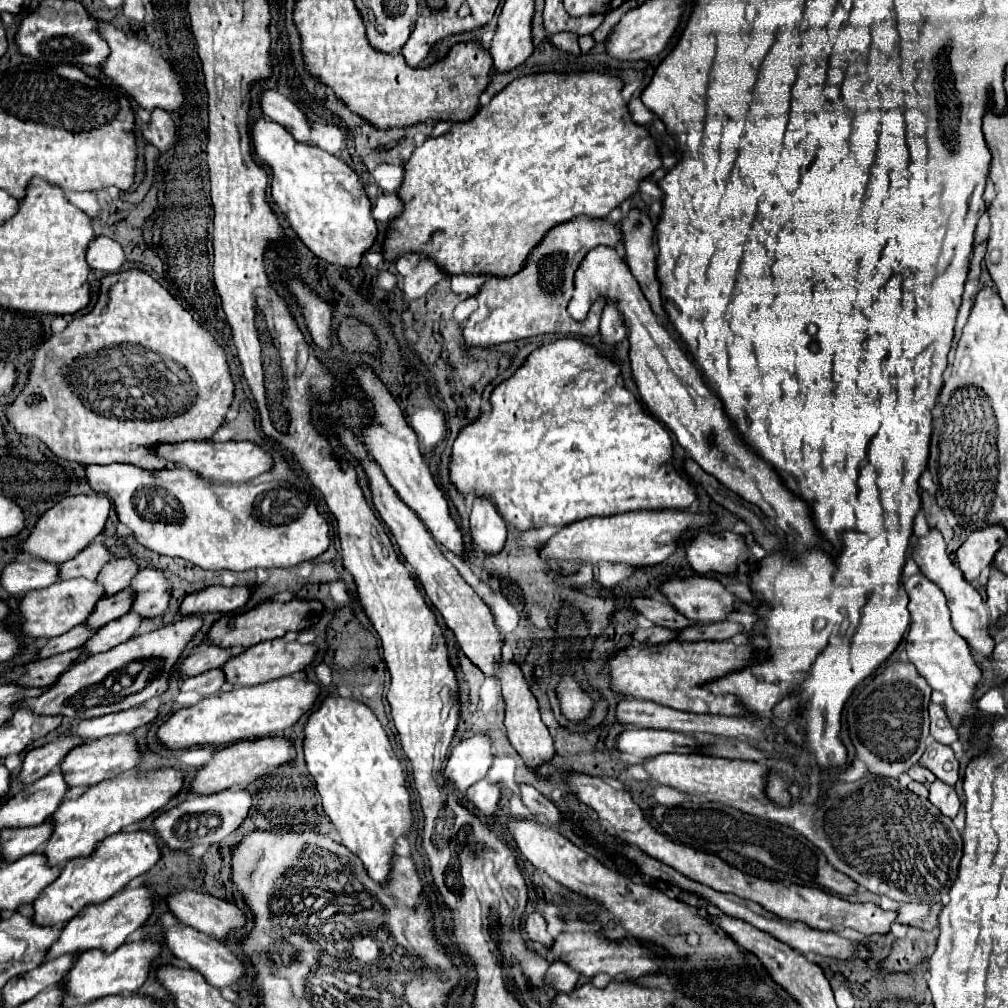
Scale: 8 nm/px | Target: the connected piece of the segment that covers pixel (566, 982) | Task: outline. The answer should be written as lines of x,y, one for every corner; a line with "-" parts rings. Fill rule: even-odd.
554,961
548,969
548,981
560,993
570,993
576,989
580,975
574,969
570,969
564,961

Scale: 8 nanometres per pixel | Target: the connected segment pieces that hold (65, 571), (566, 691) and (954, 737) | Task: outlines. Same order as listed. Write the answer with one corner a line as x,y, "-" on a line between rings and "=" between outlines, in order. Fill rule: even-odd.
94,541
90,543
82,553
78,553
74,559
60,565
60,579
74,579
74,577
86,577
96,579
100,569
108,563
110,551
104,543
=
560,675
556,697
558,697
558,703
560,703
562,715
570,723
586,721
590,717
592,709
594,709
594,701
590,699
590,695
584,693
580,683
570,675
=
930,703
930,733
942,745
952,745
954,741
958,741
958,733
952,727
948,715
940,705
934,703

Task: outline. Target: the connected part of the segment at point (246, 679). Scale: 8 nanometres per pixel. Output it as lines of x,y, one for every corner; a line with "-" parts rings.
272,639
272,641
262,641
248,651
232,657
222,671
226,673
226,681
234,687
244,687
244,685
258,685
266,683
272,679
280,679
286,675
294,675
302,669
306,669
318,653
316,645
302,645
300,641
284,641
284,639

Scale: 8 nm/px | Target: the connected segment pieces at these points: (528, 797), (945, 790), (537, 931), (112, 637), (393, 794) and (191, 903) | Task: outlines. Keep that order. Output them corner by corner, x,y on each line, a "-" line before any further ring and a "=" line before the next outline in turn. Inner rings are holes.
520,785
520,791
522,791
522,803
524,803
528,809
534,809
534,811
546,815
552,825
558,825
558,823
560,823
560,819
562,819
560,811
558,811
558,809
554,807
554,803
550,803
542,793
538,793
538,791
536,791
534,787
530,787
530,785
=
938,779
930,785
930,797
928,799
946,817
952,817
954,819
958,815
958,811
960,811
960,799
958,799
954,787
950,787
950,785
946,785
946,783
938,781
=
536,911
534,913
528,913
528,917
524,921
524,931
526,931
526,937
530,941
536,941
536,943
540,943
544,947
550,947
554,943
554,939
546,931
544,917
540,913
536,913
=
126,613
116,621
110,621
108,625
104,625
102,629
98,629
98,633
84,645
84,649
90,655
108,651
120,643
126,643
128,639
132,639
134,635
138,635
140,623
144,619
138,617
138,613
=
340,697
326,699
312,713
304,731
306,731
304,757
306,757
308,771
314,777
318,793
322,797
324,811
328,813
334,829
338,831
342,845
348,847
356,857
360,857
370,879
384,885
390,877
392,861
396,855
394,851
396,839
400,835
408,835
414,821
410,795
406,791
404,771
398,757
392,751
388,735
384,733
376,715
366,705
362,705
356,699
340,699
=
178,891
168,899
168,907
182,925
190,925
218,941
226,941
232,931
246,925
246,915
232,903
214,899
208,893

